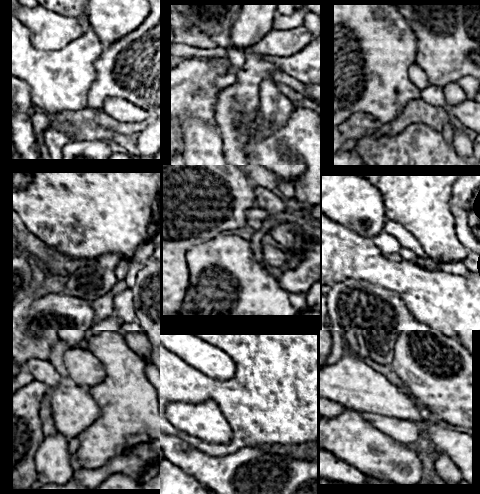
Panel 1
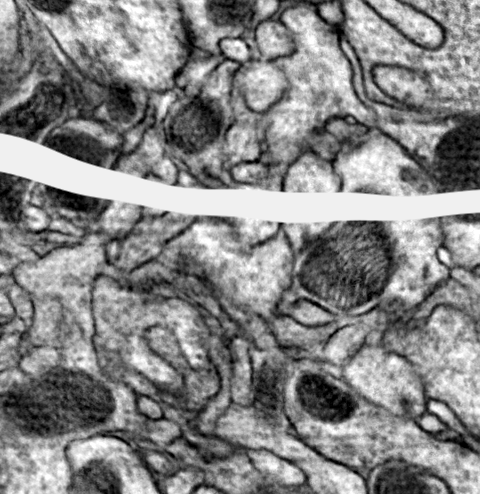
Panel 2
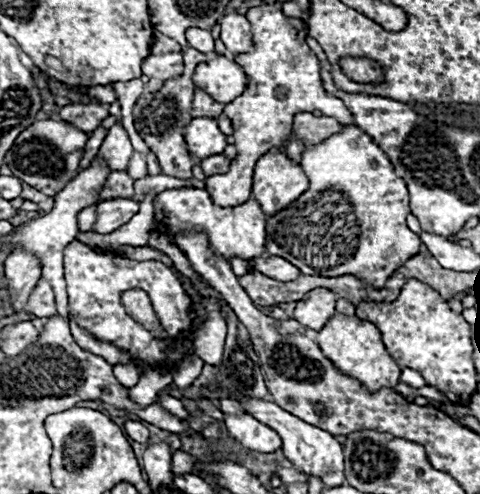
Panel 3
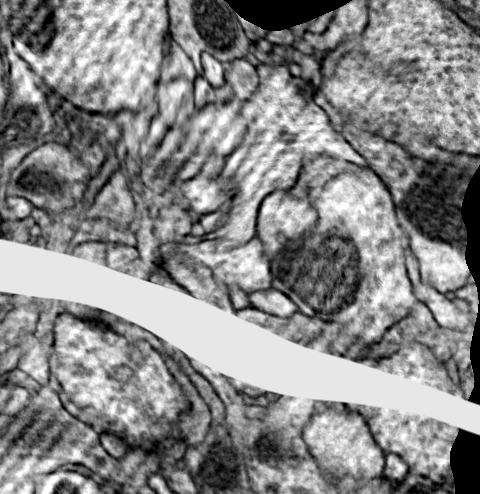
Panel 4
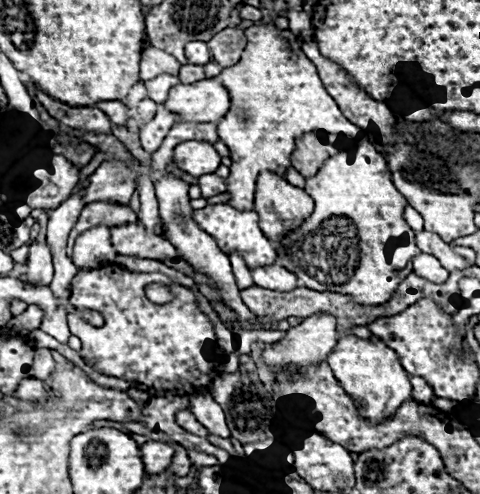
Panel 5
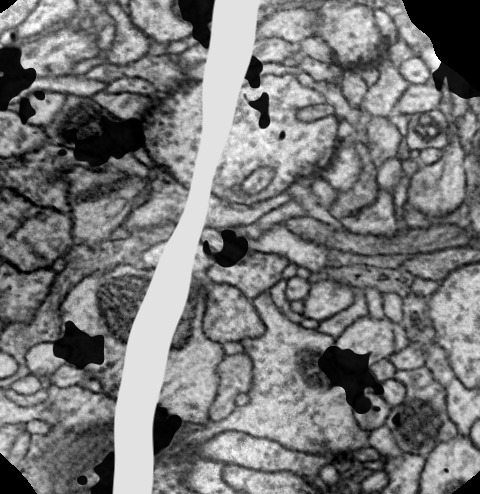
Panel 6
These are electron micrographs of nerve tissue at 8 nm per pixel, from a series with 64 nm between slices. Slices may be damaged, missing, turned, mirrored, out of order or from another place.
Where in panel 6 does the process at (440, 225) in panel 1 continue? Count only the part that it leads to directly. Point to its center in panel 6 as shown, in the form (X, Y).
(5, 292)

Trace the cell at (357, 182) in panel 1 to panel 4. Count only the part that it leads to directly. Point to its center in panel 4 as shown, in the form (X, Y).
(341, 441)

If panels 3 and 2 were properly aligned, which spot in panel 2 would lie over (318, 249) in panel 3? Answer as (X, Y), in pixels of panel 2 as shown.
(346, 287)

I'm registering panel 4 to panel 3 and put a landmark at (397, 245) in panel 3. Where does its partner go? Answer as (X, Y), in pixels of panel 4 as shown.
(397, 298)

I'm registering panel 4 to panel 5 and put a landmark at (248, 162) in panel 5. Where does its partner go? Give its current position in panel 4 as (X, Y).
(251, 193)

